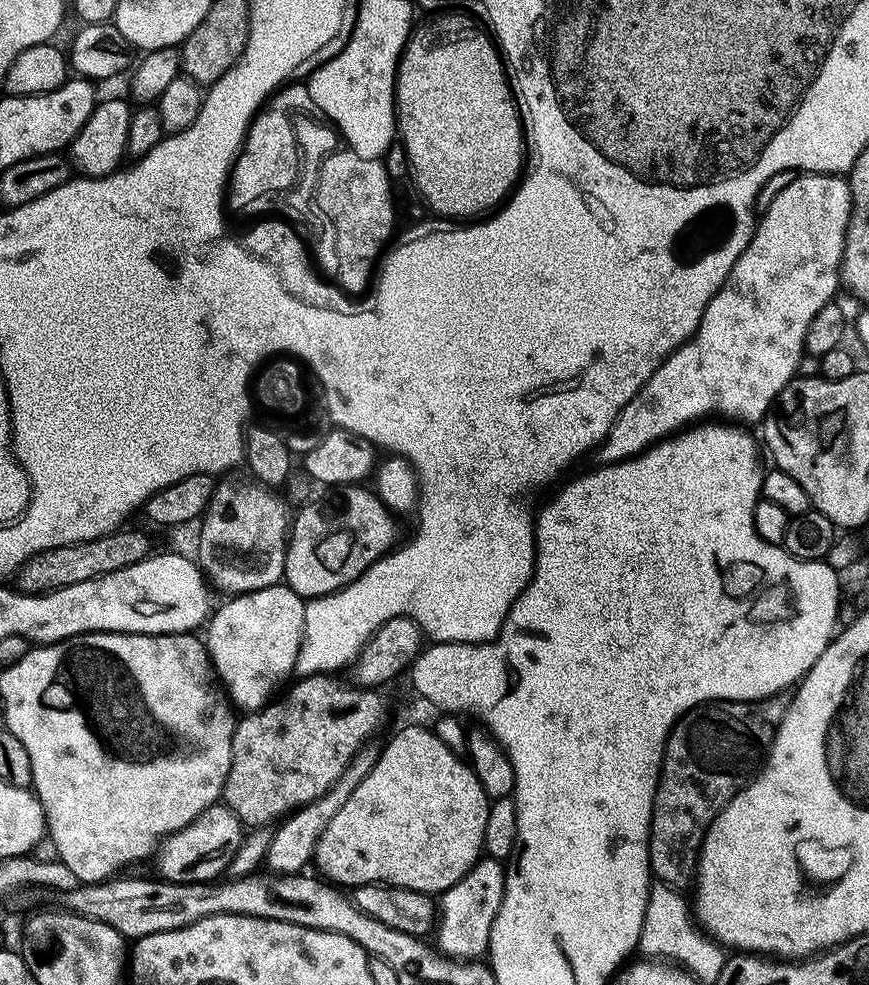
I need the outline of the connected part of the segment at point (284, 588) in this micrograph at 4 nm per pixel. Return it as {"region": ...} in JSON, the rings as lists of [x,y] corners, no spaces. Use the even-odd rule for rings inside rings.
{"region":[[[283,583],[246,592],[241,596],[231,597],[226,602],[220,610],[218,608],[211,615],[207,623],[208,634],[204,636],[205,647],[231,703],[235,707],[244,708],[242,710],[246,712],[256,711],[269,703],[274,694],[272,692],[295,671],[301,638],[304,636],[306,602],[296,591]]]}

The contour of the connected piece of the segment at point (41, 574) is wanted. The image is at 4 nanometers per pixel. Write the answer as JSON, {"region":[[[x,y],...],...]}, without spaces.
{"region":[[[121,527],[102,538],[90,538],[90,542],[54,546],[50,550],[42,550],[34,554],[23,566],[16,569],[15,587],[25,592],[27,596],[37,596],[43,592],[74,586],[78,582],[90,582],[94,578],[114,574],[114,570],[126,570],[126,566],[134,566],[142,562],[153,551],[152,540],[146,533],[128,527]]]}

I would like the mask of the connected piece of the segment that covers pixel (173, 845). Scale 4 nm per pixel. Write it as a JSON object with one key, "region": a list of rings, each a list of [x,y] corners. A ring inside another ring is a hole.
{"region":[[[211,804],[182,830],[172,832],[160,841],[160,847],[154,853],[156,868],[160,871],[157,872],[159,879],[179,884],[207,884],[223,877],[245,835],[245,825],[240,823],[227,804]]]}

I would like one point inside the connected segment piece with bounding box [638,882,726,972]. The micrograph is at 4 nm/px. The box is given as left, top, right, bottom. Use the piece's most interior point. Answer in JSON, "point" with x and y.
{"point":[670,933]}

